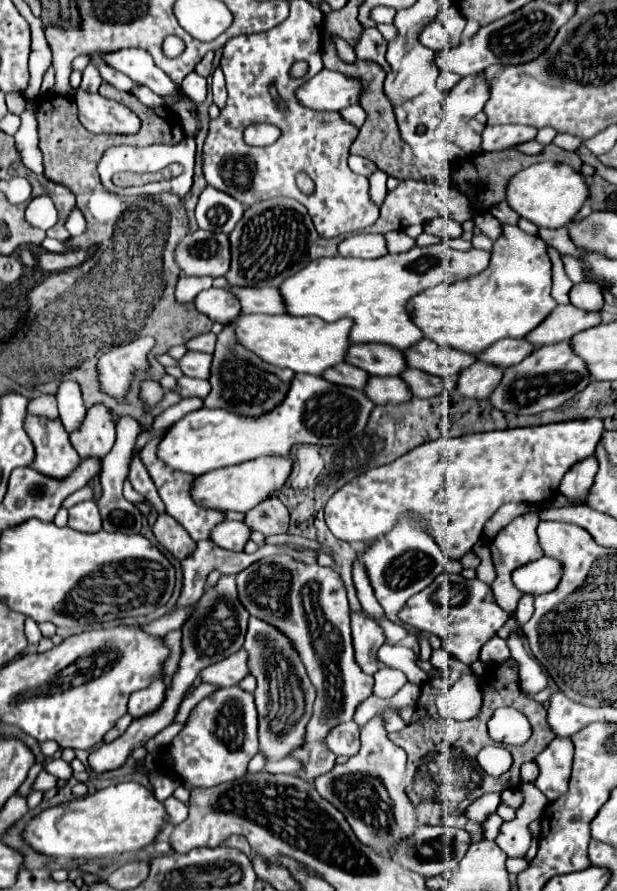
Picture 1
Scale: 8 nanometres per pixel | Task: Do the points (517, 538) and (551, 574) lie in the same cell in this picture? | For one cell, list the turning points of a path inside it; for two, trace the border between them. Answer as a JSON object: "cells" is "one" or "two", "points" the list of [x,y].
{"cells":"two","points":[[522,595],[514,587],[511,574],[517,568],[529,562],[539,560],[544,555]]}

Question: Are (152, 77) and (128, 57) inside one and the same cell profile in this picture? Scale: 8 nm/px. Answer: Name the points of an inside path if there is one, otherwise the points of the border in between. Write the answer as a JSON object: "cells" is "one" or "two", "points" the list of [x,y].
{"cells":"one","points":[[140,63]]}

